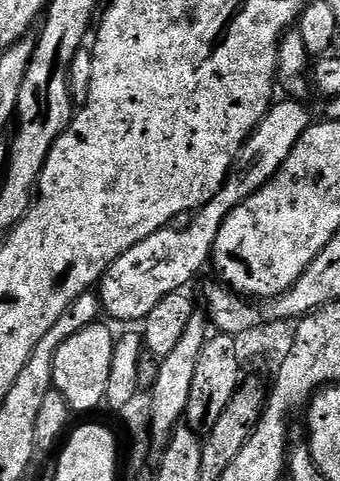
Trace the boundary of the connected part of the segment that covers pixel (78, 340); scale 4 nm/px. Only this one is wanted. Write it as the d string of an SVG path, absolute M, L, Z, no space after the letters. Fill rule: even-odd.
M95 323L76 331L72 339L64 339L58 350L54 352L52 375L53 388L69 403L75 414L90 413L106 400L108 391L108 375L112 371L112 355L116 333L103 323Z

